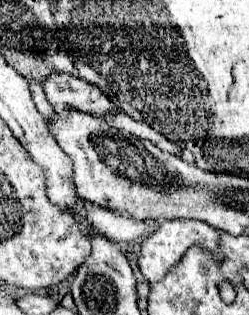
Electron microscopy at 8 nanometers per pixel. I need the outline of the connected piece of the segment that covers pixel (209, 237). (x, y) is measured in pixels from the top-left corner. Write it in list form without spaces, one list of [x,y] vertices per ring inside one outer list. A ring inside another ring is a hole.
[[[165,221],[161,225],[157,225],[155,233],[151,233],[147,239],[143,239],[141,243],[141,251],[137,257],[137,265],[141,269],[141,273],[145,275],[145,279],[153,285],[157,281],[161,281],[187,253],[189,247],[197,245],[203,251],[207,251],[217,263],[223,261],[223,253],[219,249],[219,237],[221,233],[213,227],[209,227],[203,221]]]

